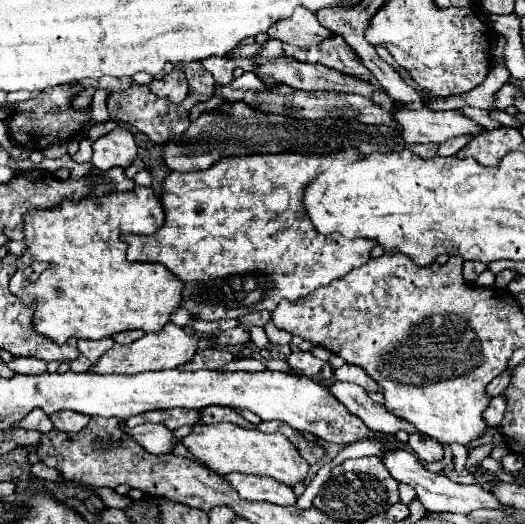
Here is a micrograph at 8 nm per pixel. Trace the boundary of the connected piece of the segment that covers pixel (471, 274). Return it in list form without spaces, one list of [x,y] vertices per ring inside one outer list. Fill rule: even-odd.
[[[465,262],[465,264],[463,264],[463,276],[465,276],[467,282],[475,282],[475,278],[477,278],[483,270],[487,270],[485,264],[477,264],[477,262]]]

